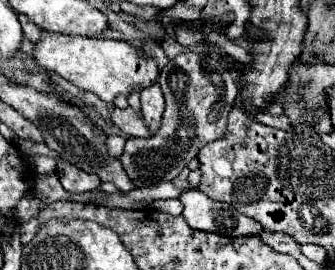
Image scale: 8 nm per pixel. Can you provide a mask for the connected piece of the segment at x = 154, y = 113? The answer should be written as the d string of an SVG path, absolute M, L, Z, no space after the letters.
M155 83L151 87L145 87L141 91L141 113L143 113L151 133L155 133L155 129L159 127L163 107L165 107L165 103L163 103L163 93L161 93L159 83Z

